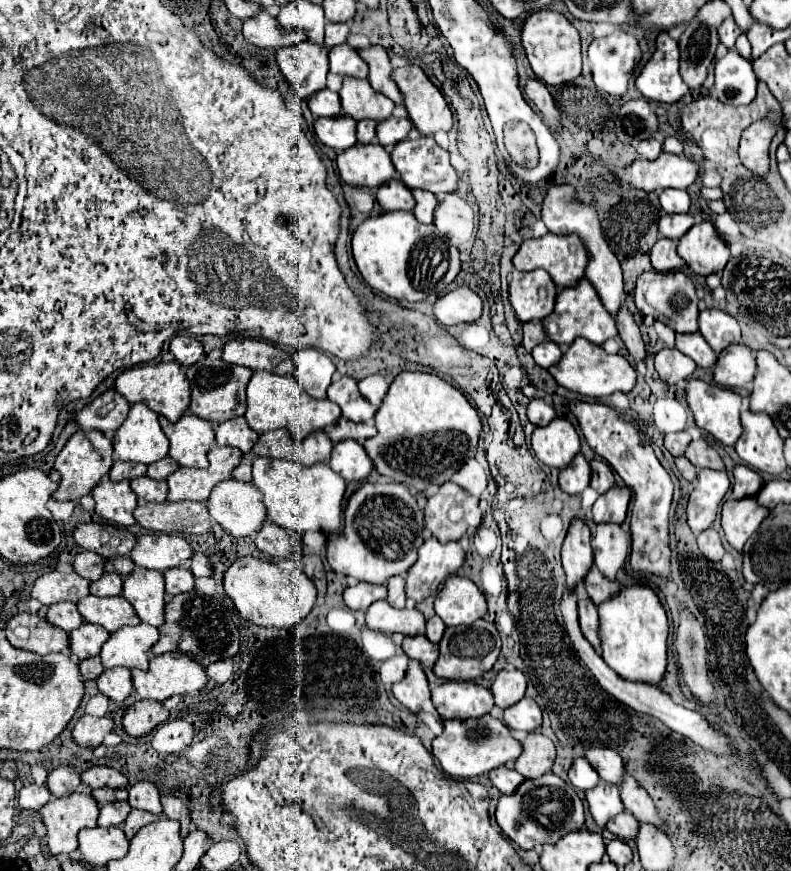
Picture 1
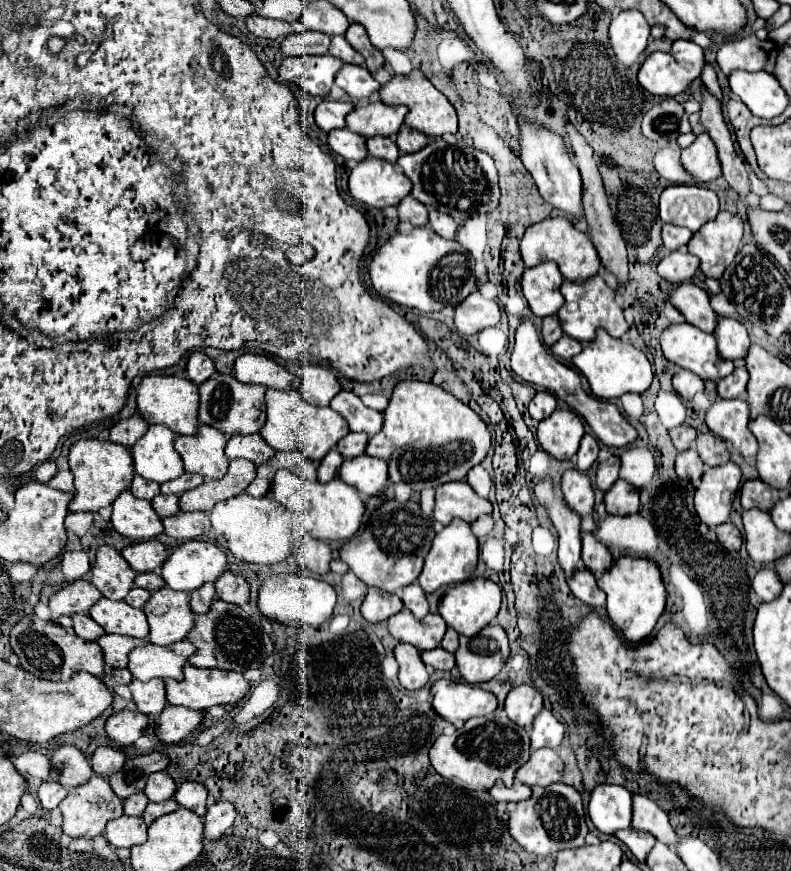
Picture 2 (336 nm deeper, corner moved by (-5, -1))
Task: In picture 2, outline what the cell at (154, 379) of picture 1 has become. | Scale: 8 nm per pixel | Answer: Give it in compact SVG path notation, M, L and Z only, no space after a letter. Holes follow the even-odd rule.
M148 375L136 387L136 403L138 413L148 423L162 423L172 429L176 435L196 435L200 421L198 421L198 387L176 375Z

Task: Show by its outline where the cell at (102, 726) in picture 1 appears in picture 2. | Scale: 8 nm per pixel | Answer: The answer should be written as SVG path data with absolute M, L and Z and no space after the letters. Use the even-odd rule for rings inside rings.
M124 709L114 713L106 723L106 733L120 745L136 743L148 727L148 717L144 713L136 713L136 709Z

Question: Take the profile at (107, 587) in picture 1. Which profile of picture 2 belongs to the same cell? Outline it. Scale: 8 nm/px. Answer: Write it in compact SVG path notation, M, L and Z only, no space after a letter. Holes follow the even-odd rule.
M134 587L134 589L126 595L124 601L126 601L128 605L132 605L132 607L144 607L146 601L148 601L148 597L150 597L150 591L140 589L140 587Z

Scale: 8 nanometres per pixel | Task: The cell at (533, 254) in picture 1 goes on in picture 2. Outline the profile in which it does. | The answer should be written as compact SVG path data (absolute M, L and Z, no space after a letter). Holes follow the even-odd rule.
M550 217L548 221L540 221L528 227L522 237L520 251L526 267L536 267L538 263L544 263L544 261L556 261L560 267L560 273L568 281L584 281L596 275L600 269L600 259L590 237L578 231L566 217Z

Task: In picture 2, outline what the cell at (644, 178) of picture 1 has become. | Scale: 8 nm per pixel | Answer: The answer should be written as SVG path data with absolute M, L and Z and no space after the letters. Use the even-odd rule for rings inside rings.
M706 131L700 133L696 141L682 151L682 165L698 183L712 183L722 175L716 145Z

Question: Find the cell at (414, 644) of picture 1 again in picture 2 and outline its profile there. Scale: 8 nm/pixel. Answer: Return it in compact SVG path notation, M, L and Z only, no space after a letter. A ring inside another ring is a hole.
M436 647L436 649L430 649L430 651L422 651L422 661L430 669L444 669L444 671L450 671L456 665L454 655L444 651L442 647Z

